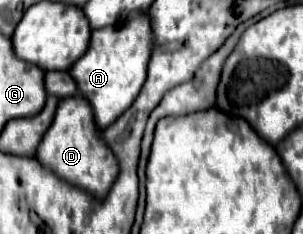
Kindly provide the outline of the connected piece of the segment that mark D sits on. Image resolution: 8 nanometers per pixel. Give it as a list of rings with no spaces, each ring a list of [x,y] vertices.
[[[77,95],[59,101],[53,123],[45,131],[43,139],[39,141],[35,157],[43,167],[51,169],[57,177],[65,179],[67,183],[71,183],[79,189],[93,193],[95,199],[107,197],[107,193],[119,173],[115,155],[103,143],[97,127],[93,125],[93,119],[89,117],[89,105],[85,105],[85,101],[81,101],[81,97],[77,99]]]

